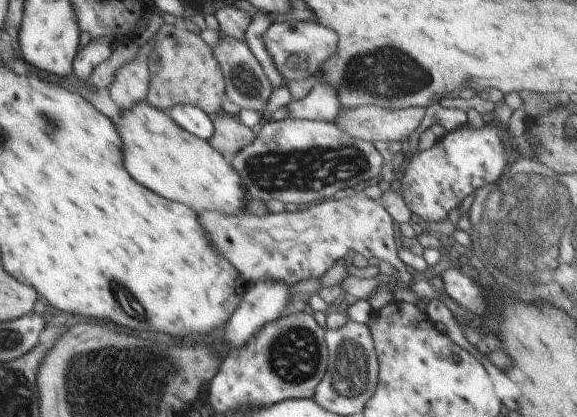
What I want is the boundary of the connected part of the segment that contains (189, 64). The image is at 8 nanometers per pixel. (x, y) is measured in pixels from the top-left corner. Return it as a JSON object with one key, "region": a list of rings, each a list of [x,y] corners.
{"region":[[[164,23],[160,27],[149,54],[149,69],[151,79],[146,101],[153,107],[169,112],[176,105],[194,105],[211,117],[222,112],[225,78],[220,63],[213,48],[186,26]]]}

